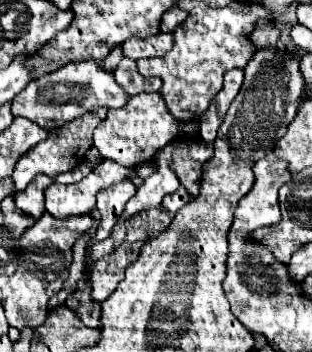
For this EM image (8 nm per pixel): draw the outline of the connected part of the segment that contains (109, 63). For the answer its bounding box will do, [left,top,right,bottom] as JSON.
[101,45,125,71]

